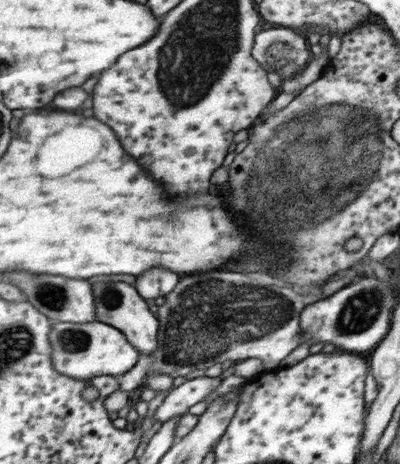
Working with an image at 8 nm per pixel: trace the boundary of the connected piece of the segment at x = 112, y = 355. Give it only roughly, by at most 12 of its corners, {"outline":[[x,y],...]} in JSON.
{"outline":[[100,321],[54,322],[55,370],[120,378],[143,354]]}

